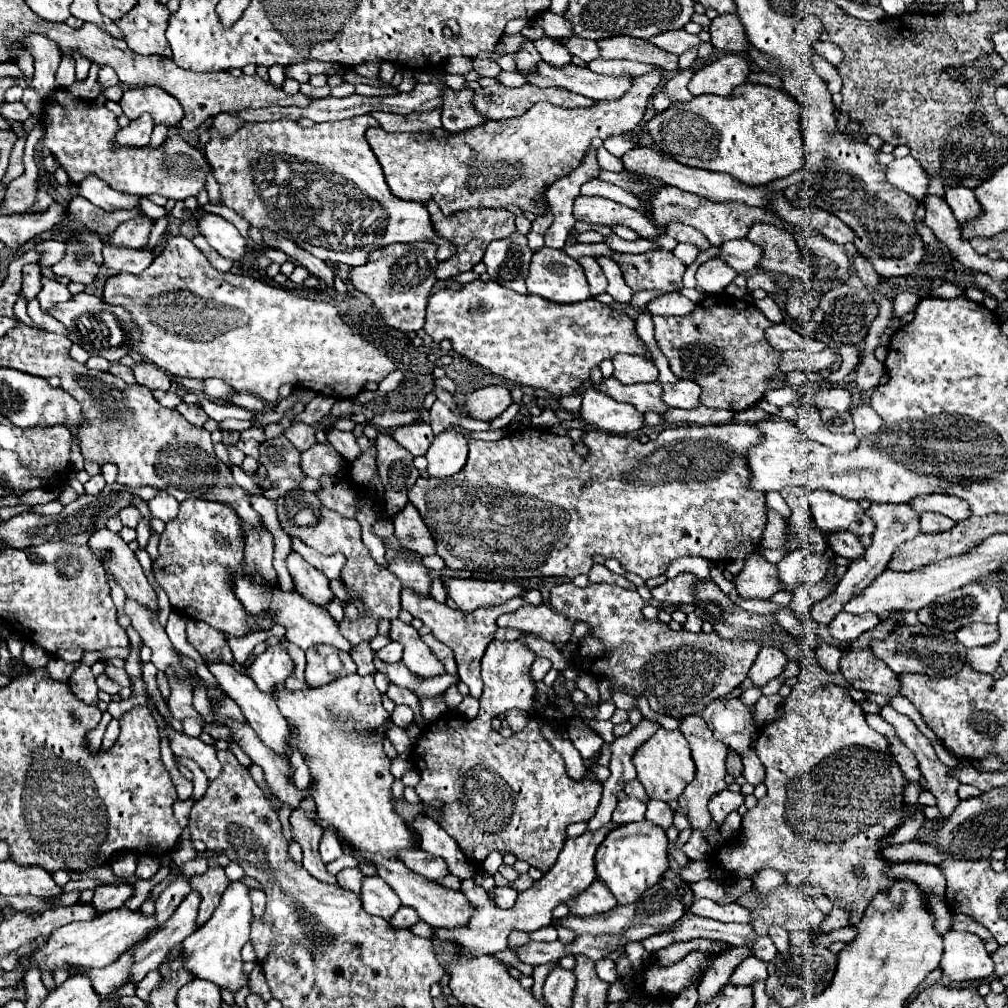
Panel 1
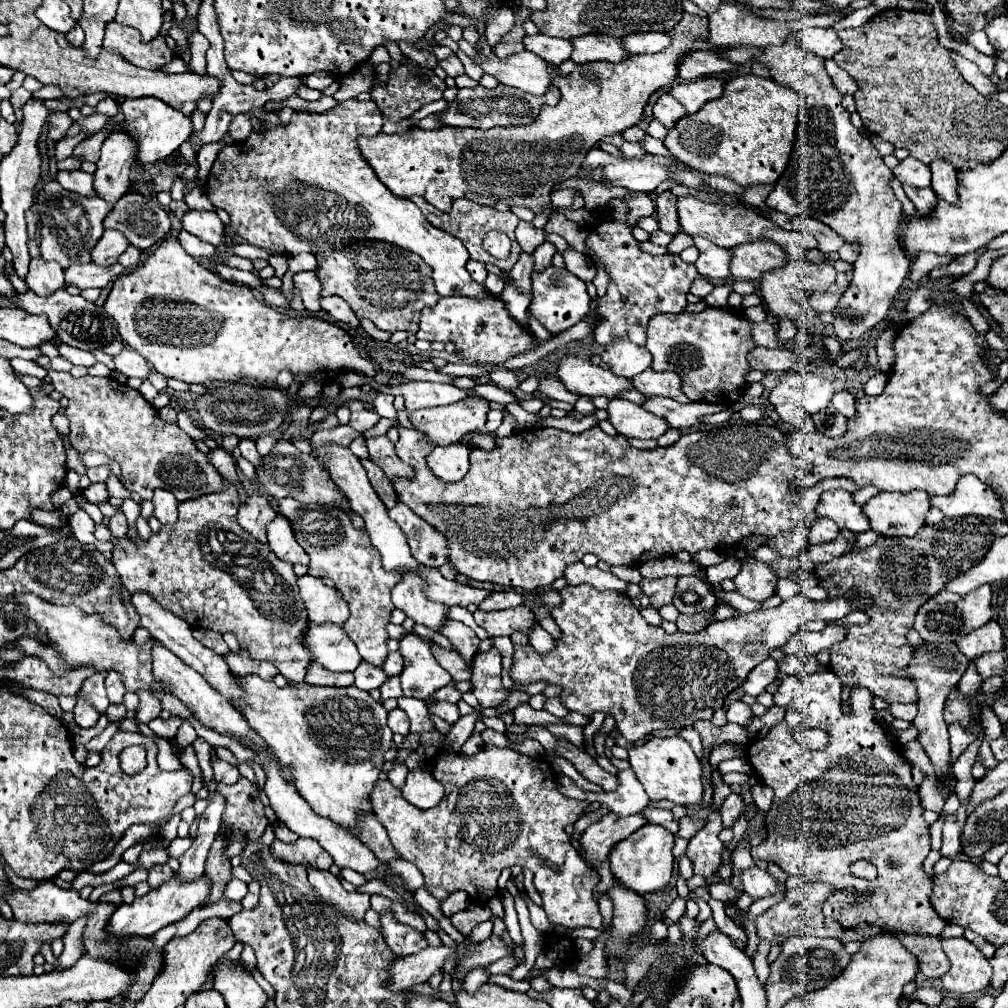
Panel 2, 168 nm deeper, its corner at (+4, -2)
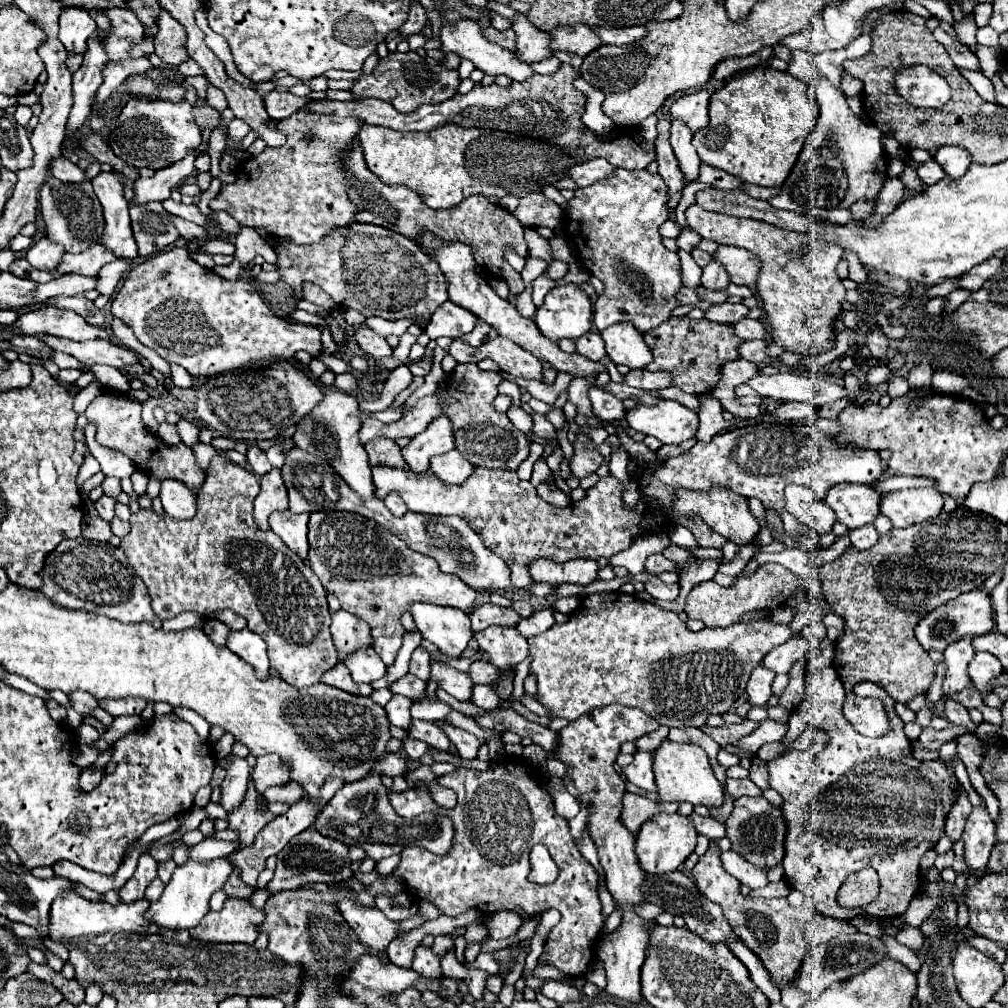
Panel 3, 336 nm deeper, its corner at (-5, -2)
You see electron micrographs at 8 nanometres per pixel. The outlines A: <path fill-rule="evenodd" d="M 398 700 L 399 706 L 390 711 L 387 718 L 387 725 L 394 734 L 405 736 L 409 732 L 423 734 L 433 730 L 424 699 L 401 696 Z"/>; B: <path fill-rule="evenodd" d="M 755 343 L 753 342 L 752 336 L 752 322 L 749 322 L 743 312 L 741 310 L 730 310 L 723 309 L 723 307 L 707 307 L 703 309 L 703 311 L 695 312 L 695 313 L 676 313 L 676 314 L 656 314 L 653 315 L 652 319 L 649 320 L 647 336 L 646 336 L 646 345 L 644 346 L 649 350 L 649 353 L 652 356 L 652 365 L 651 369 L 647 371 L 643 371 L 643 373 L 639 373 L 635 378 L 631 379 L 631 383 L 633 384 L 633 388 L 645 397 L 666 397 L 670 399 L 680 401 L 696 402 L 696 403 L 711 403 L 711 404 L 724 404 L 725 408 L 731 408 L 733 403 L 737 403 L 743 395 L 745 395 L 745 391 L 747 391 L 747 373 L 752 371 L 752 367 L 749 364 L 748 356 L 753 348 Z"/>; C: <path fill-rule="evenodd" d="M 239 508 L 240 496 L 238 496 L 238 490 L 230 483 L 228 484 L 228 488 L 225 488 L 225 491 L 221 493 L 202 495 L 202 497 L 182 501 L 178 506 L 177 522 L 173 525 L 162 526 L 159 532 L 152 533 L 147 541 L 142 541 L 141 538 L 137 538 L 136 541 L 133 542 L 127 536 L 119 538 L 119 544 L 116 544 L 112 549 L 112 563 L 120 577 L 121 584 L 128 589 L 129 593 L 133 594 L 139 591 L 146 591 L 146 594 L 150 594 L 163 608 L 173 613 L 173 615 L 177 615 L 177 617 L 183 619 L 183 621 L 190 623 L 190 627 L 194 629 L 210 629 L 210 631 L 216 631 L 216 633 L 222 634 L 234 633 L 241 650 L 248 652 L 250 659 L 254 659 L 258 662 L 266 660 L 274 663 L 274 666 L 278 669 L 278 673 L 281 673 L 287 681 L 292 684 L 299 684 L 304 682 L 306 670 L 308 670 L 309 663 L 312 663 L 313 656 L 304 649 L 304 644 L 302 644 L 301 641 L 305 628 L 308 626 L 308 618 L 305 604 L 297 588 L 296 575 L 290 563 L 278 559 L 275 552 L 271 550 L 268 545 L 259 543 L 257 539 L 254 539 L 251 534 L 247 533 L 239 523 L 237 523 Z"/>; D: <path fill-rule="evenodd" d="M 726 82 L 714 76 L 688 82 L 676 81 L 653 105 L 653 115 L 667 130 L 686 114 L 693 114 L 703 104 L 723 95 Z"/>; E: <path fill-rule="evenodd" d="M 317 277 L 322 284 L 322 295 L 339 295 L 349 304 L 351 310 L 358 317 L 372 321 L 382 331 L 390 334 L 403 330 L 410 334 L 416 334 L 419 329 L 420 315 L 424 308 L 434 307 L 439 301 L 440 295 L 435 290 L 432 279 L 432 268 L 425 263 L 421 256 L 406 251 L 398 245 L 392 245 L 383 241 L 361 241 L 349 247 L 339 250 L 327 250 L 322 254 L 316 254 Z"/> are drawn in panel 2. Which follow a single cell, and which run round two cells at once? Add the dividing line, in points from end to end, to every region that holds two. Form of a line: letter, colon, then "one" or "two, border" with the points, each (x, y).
A: two, border (398, 707), (408, 718), (410, 731)
B: two, border (651, 368), (658, 371), (670, 370), (674, 372), (681, 380), (681, 389), (685, 398)
C: one
D: two, border (667, 93), (673, 96), (687, 113)
E: one

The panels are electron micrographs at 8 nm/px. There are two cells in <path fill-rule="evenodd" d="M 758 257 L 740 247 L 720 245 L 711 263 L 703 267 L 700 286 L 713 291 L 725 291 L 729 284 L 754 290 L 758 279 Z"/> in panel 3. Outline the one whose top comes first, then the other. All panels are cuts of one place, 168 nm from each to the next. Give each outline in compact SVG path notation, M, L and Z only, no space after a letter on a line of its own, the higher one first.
M720 245L713 255L714 260L726 268L730 284L750 287L754 290L758 279L760 262L758 257L740 247Z
M712 258L711 263L703 267L700 286L713 291L725 291L729 284L730 279L726 273L726 268L722 267L718 260Z

